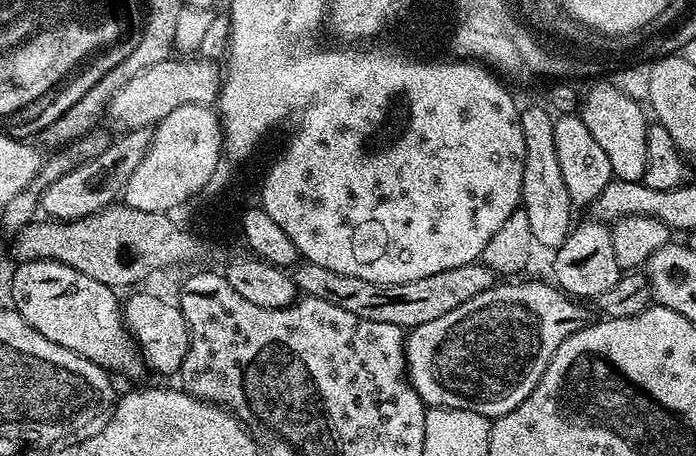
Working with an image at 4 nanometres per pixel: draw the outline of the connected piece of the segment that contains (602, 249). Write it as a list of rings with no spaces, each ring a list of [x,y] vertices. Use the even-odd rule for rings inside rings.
[[[591,218],[585,219],[585,224],[577,223],[572,232],[562,242],[562,246],[555,249],[552,260],[552,276],[557,288],[567,292],[573,298],[595,298],[606,294],[618,282],[622,269],[618,266],[618,258],[614,255],[614,238],[611,227],[607,223]]]

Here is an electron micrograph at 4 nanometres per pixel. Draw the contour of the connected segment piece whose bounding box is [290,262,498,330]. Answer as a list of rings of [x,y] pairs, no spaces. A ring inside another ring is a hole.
[[[307,262],[297,263],[290,275],[304,296],[322,298],[341,310],[358,314],[358,318],[370,318],[370,322],[394,322],[394,326],[405,330],[434,322],[434,318],[442,318],[442,314],[450,314],[450,310],[458,310],[462,302],[470,302],[470,298],[482,294],[482,290],[490,290],[498,280],[496,273],[482,262],[454,266],[454,270],[442,270],[442,274],[429,274],[427,278],[414,278],[414,282],[397,284],[366,282],[366,278],[350,278],[350,274],[338,274],[326,270],[326,266]]]

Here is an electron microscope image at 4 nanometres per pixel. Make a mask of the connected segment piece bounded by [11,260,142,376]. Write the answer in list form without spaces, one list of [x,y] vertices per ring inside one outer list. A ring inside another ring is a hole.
[[[25,260],[15,266],[11,303],[42,338],[50,338],[50,342],[58,342],[113,373],[139,374],[142,357],[124,326],[122,304],[116,301],[113,289],[57,260]]]

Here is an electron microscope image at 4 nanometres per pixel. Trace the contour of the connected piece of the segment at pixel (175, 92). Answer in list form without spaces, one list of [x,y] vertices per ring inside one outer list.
[[[169,58],[127,80],[113,94],[106,116],[120,130],[149,128],[159,124],[160,120],[178,106],[186,106],[188,103],[215,105],[221,83],[222,68],[219,63],[201,58]]]

